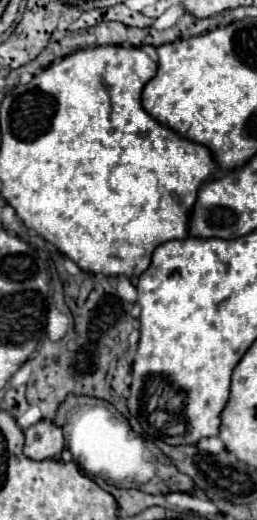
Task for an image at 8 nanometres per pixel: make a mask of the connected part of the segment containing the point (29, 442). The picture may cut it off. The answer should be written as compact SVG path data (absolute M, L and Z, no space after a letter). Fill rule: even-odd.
M40 420L38 424L24 430L24 438L24 454L32 460L54 458L64 450L62 428L54 426L50 420Z

